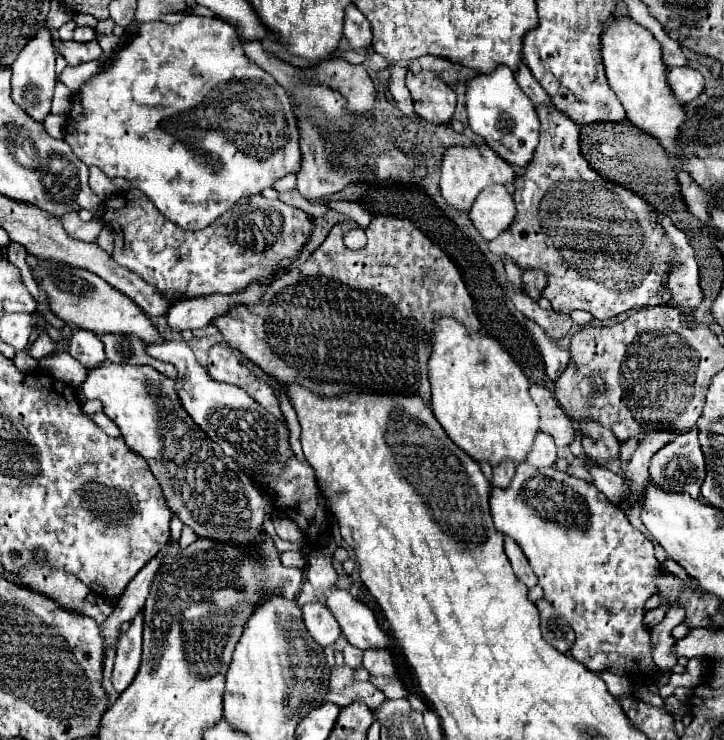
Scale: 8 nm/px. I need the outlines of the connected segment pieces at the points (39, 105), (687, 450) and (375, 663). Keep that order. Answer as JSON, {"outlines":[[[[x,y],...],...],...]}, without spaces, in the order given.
{"outlines":[[[[41,29],[25,47],[23,53],[19,53],[19,57],[15,59],[15,63],[11,65],[13,71],[13,79],[11,79],[11,97],[13,101],[35,121],[43,123],[43,119],[51,113],[51,99],[53,99],[53,91],[55,91],[55,83],[57,83],[57,73],[55,73],[55,47],[53,47],[53,39],[49,29]]],[[[691,427],[687,433],[677,435],[671,443],[659,449],[659,453],[655,453],[651,459],[651,483],[699,497],[705,477],[705,459],[697,433],[699,429]]],[[[367,649],[363,655],[363,667],[369,671],[369,681],[387,697],[397,699],[405,697],[407,691],[401,685],[391,653],[387,649]]]]}

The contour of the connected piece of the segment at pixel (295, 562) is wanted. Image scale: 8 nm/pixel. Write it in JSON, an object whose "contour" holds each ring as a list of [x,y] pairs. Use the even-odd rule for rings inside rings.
{"contour":[[[285,551],[279,555],[279,559],[281,559],[281,565],[285,567],[303,567],[303,559],[299,551]]]}

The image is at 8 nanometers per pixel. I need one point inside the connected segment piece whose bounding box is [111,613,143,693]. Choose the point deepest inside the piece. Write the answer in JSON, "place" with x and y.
{"place":[128,658]}

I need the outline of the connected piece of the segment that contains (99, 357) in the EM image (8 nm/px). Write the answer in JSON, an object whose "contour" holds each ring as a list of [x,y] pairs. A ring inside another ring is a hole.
{"contour":[[[77,331],[69,341],[69,353],[87,369],[95,369],[105,361],[103,343],[91,331]]]}

